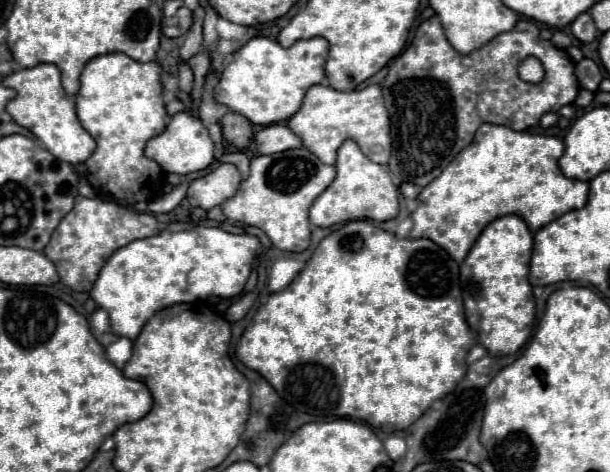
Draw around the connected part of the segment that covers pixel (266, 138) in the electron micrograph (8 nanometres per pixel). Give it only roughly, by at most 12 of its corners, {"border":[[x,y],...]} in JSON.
{"border":[[268,125],[256,133],[262,155],[302,147],[288,125]]}

